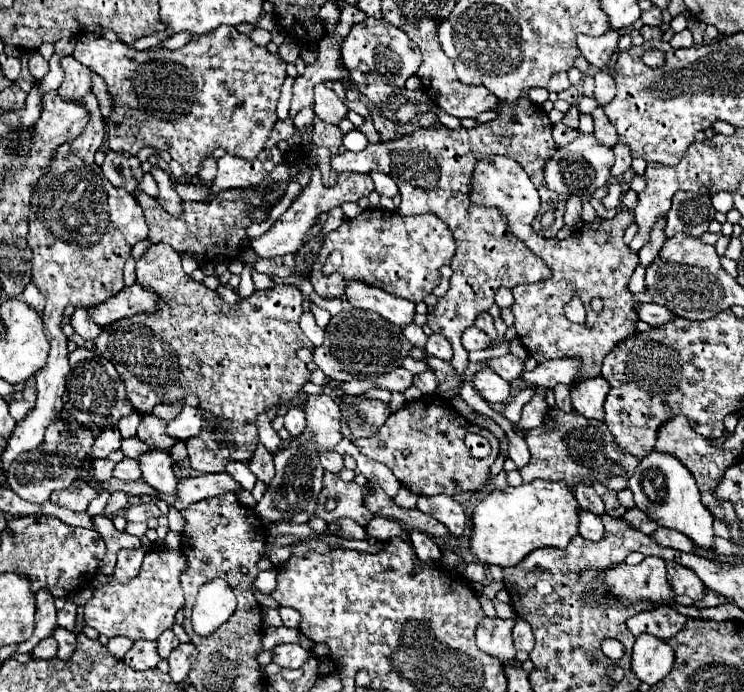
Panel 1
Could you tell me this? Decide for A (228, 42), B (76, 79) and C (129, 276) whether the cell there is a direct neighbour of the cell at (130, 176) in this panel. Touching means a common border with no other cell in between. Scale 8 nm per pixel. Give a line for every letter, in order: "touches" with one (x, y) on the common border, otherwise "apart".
A: touches (123, 152)
B: apart
C: apart

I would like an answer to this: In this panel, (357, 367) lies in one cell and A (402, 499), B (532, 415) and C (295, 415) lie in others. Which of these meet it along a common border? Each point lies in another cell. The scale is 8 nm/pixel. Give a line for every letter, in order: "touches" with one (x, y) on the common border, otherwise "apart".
A: apart
B: apart
C: apart

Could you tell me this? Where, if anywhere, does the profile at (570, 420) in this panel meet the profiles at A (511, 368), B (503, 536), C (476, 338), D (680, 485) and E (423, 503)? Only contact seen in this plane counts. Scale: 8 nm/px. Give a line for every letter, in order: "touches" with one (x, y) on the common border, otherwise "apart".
A: apart
B: touches (550, 481)
C: apart
D: touches (633, 473)
E: apart

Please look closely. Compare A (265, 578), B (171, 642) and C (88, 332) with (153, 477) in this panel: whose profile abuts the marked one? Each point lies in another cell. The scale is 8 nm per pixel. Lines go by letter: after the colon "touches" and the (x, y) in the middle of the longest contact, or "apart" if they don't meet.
A: apart
B: apart
C: apart

